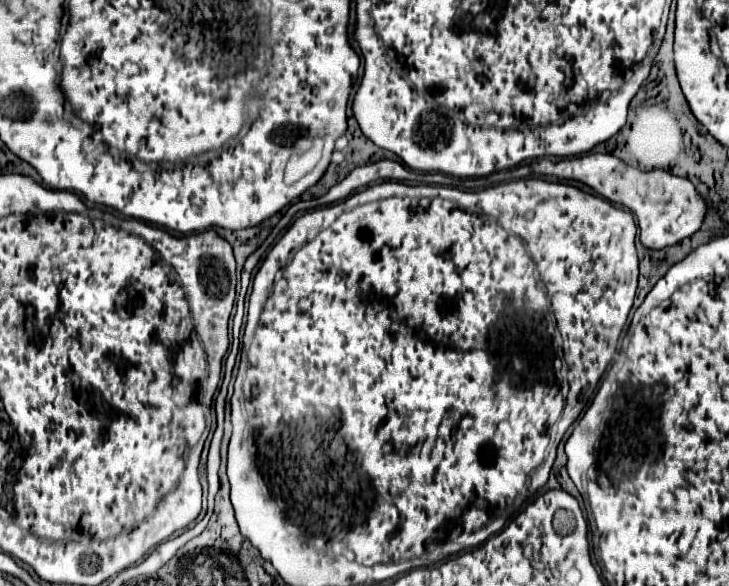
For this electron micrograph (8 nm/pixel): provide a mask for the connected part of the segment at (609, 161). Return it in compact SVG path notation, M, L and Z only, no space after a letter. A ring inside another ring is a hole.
M586 153L572 159L562 159L560 163L538 159L530 163L530 169L534 175L554 175L558 179L580 181L602 197L628 207L637 222L640 241L648 249L664 249L694 235L702 227L708 211L706 199L696 191L692 181L670 175L662 169L642 173L608 153Z

